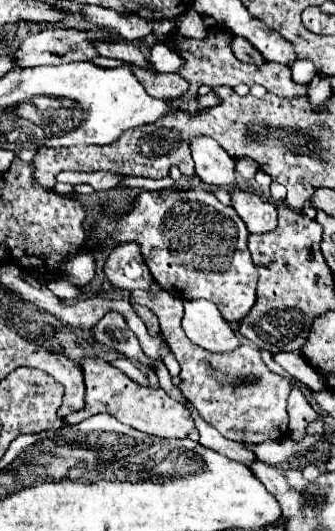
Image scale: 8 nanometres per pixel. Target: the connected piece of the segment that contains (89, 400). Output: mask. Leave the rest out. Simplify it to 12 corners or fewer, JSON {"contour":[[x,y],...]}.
{"contour":[[101,358],[83,362],[85,408],[157,438],[187,438],[191,412]]}

